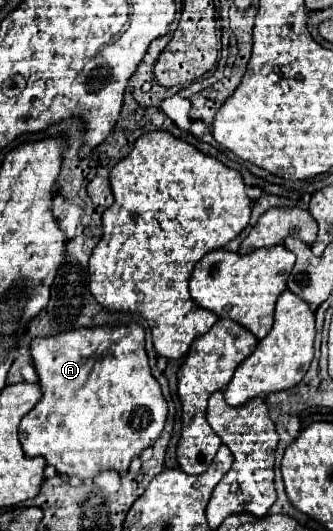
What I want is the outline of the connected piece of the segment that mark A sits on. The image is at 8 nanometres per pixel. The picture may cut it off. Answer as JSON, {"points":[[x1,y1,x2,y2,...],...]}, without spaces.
{"points":[[140,325,86,327,34,339,30,355,42,397,20,423,26,457,42,455,60,475,90,479,106,469,126,473,130,461,160,437,168,407,150,373]]}

